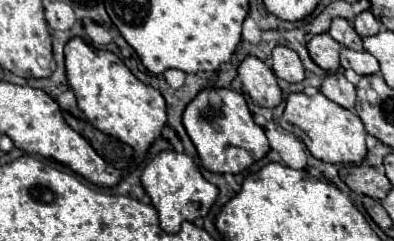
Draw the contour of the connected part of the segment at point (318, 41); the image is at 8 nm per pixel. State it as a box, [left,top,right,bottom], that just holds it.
[307,34,341,72]

